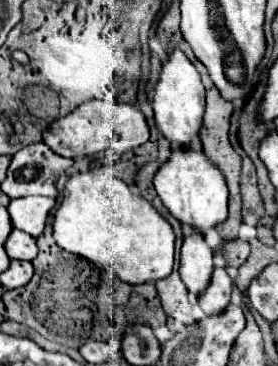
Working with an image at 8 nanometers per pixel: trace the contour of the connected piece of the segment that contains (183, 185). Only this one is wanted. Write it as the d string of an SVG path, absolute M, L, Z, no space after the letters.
M172 151L170 159L160 167L154 177L156 193L160 195L166 209L180 223L206 235L208 229L228 219L228 189L222 173L210 159L200 151Z

